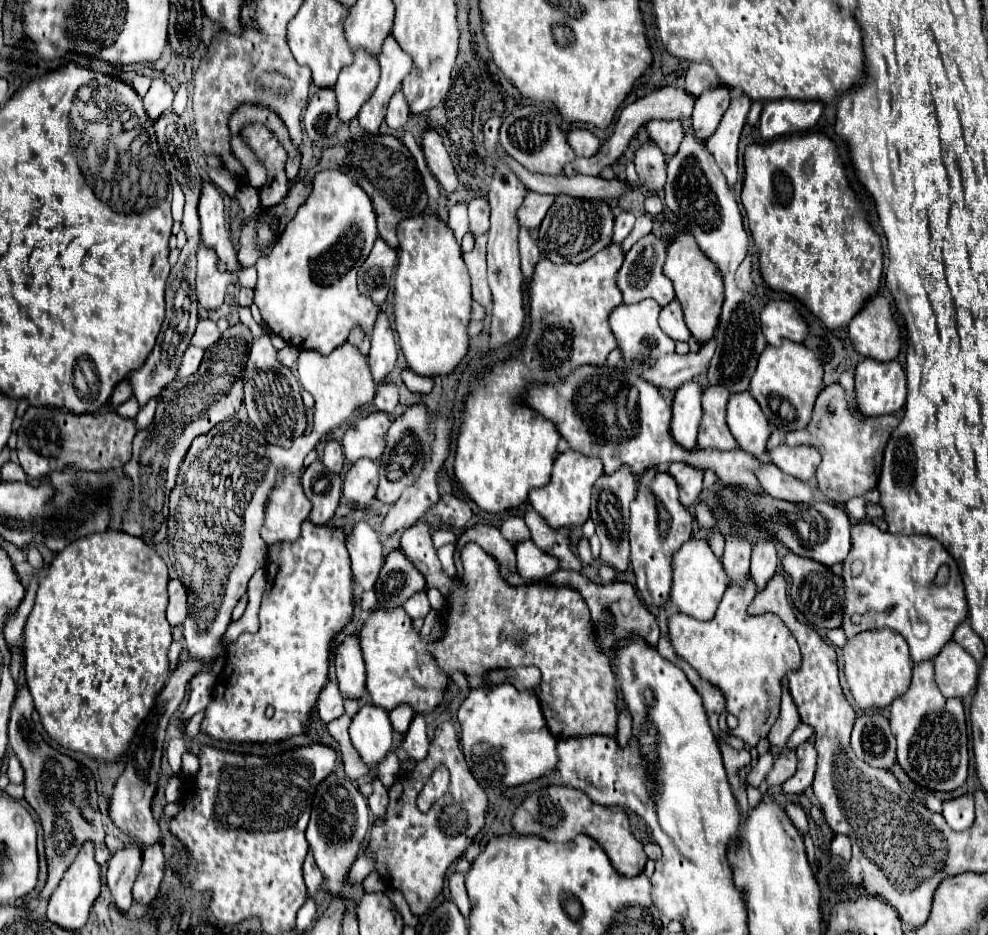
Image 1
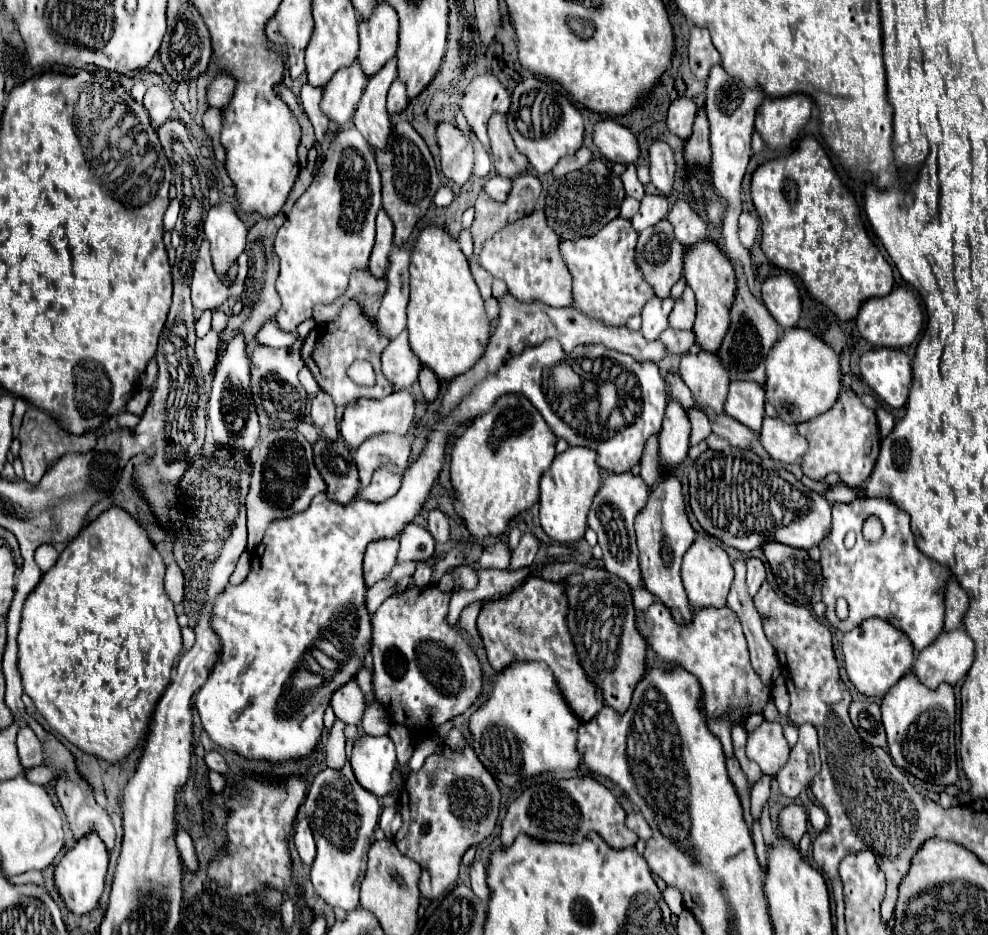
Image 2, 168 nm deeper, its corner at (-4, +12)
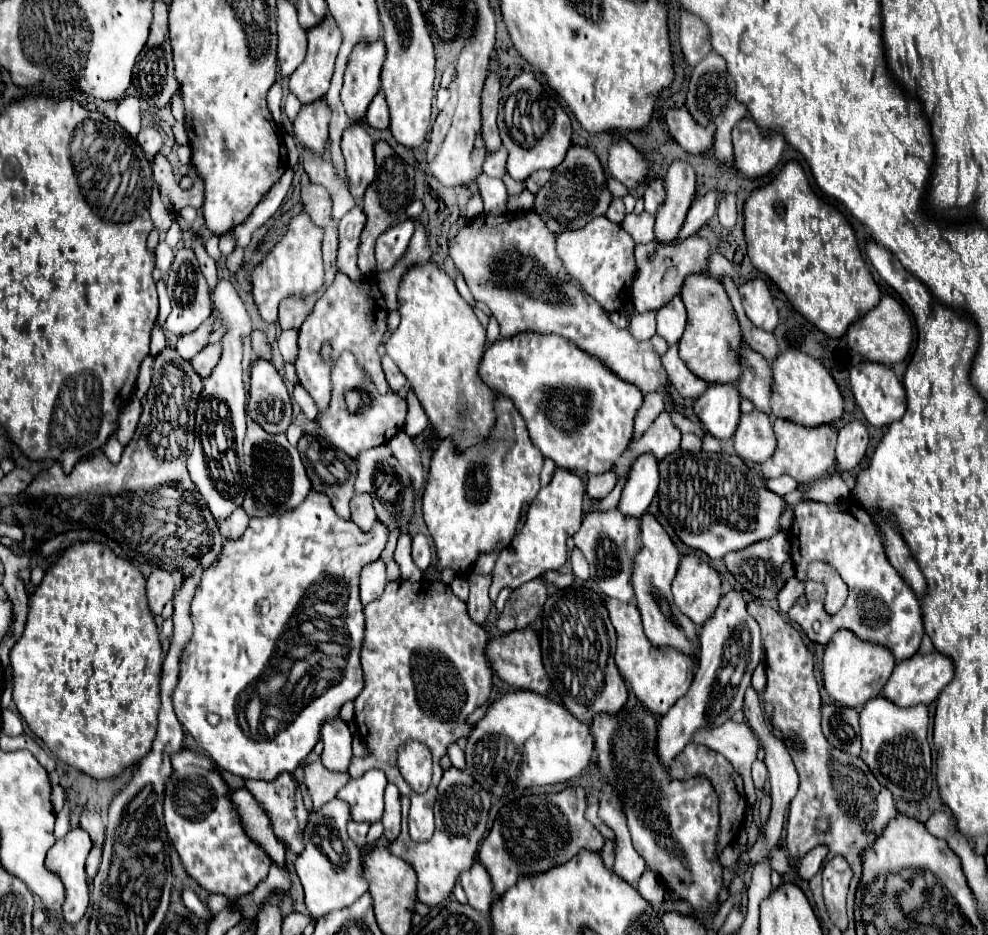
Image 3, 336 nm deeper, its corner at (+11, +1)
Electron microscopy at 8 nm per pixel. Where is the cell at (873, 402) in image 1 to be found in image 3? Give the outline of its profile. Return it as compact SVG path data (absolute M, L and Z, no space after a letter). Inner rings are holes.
M863 361L859 365L855 365L851 369L851 391L855 395L855 401L859 405L859 409L863 411L865 419L873 425L873 427L883 427L889 425L897 419L903 417L905 407L907 407L907 399L905 399L905 389L903 383L897 379L897 375L893 373L891 367L883 365L883 363L873 363L873 361Z

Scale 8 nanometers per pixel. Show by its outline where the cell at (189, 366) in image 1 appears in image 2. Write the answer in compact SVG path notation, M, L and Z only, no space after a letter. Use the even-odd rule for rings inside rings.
M210 330L204 338L198 338L196 340L196 362L198 362L198 368L204 372L204 374L210 374L210 370L214 368L216 364L216 352L218 352L218 332L216 330Z

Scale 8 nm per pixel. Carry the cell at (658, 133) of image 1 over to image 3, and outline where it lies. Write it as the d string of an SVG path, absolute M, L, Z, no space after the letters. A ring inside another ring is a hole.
M687 107L683 109L671 109L665 117L665 123L669 127L669 133L673 135L673 139L689 153L711 153L713 151L713 143L715 143L715 127L703 127L699 125L691 113L687 111Z

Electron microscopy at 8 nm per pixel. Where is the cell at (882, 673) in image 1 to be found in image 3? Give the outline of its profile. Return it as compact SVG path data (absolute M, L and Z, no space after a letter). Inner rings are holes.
M837 631L823 655L823 685L833 701L843 707L861 709L869 699L879 697L883 685L887 683L891 671L895 667L895 659L887 647L857 639L851 631Z

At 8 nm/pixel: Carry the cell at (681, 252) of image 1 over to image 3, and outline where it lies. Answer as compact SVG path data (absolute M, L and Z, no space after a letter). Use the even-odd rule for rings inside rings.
M691 275L681 291L687 309L687 327L679 339L679 355L687 367L707 383L737 383L741 367L737 363L739 347L743 347L743 333L735 317L735 309L723 285L709 275Z

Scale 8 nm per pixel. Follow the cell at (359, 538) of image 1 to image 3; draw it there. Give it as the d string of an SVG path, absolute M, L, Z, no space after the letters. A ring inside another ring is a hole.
M377 559L369 567L361 571L361 603L369 605L371 601L377 601L385 589L387 577L385 577L385 563Z

